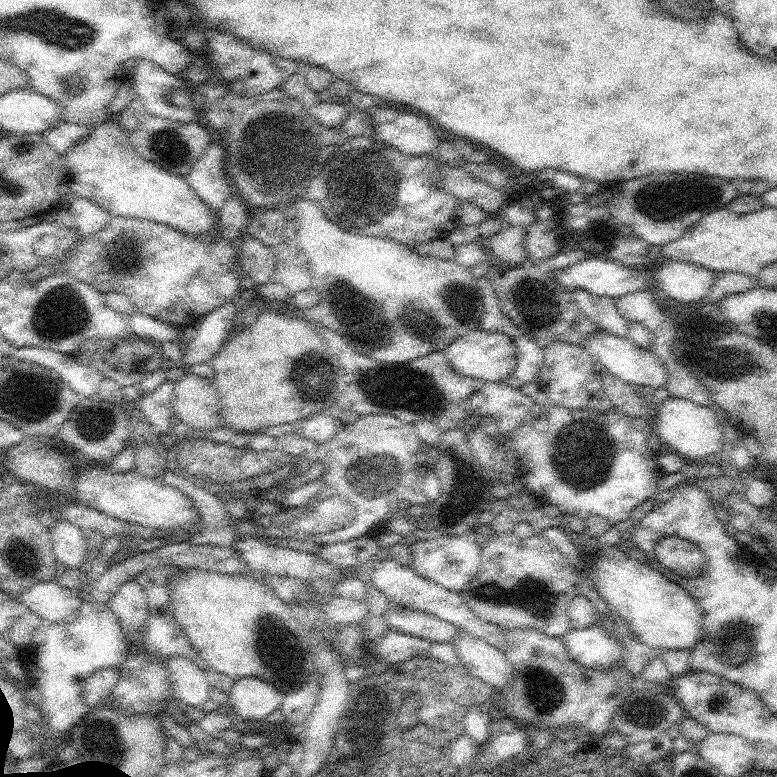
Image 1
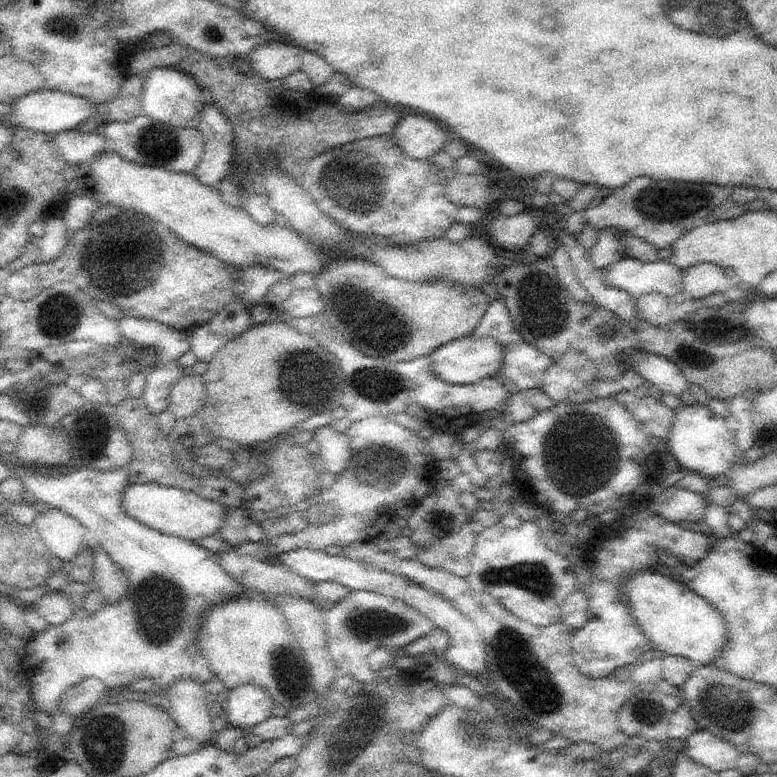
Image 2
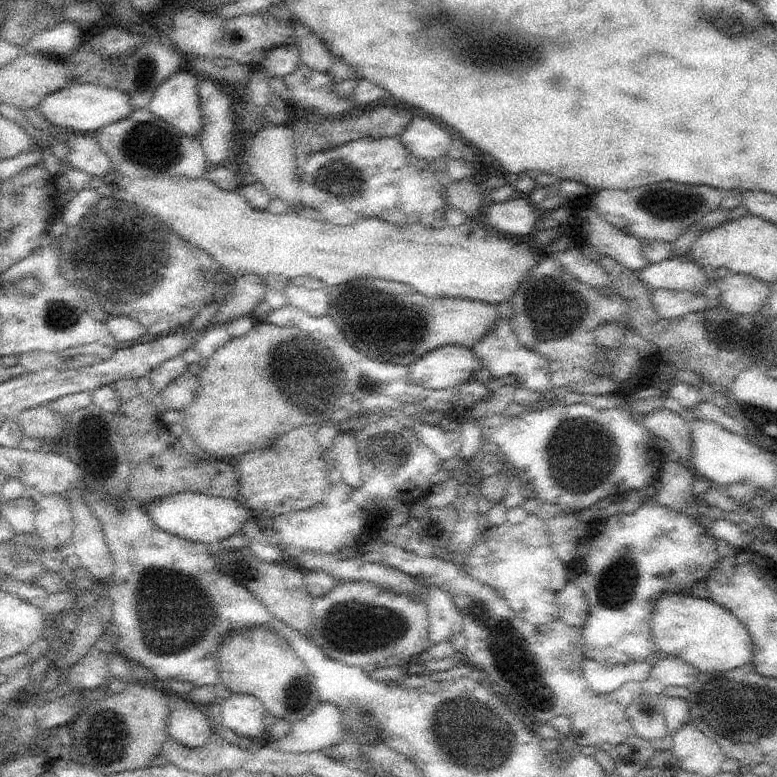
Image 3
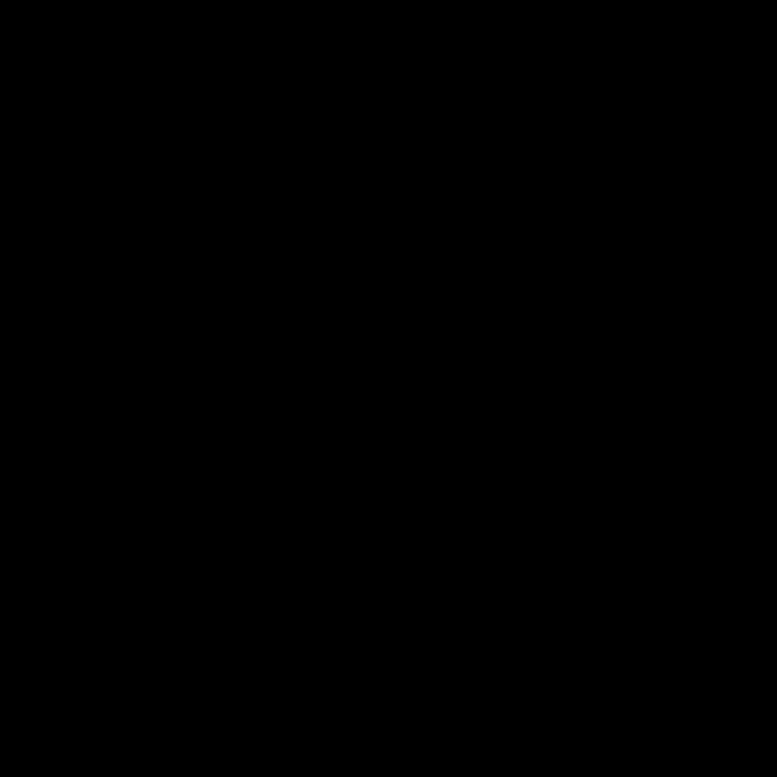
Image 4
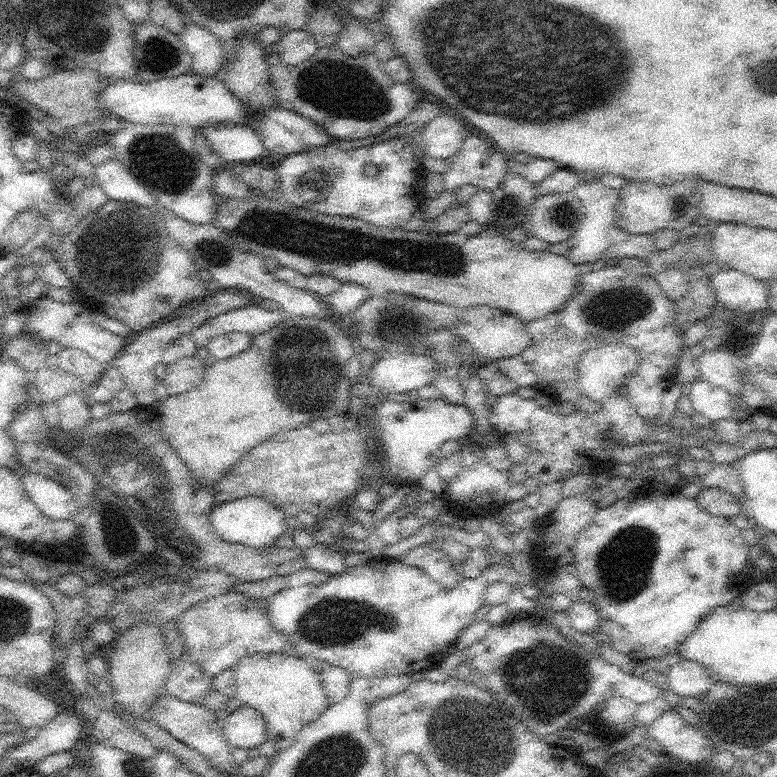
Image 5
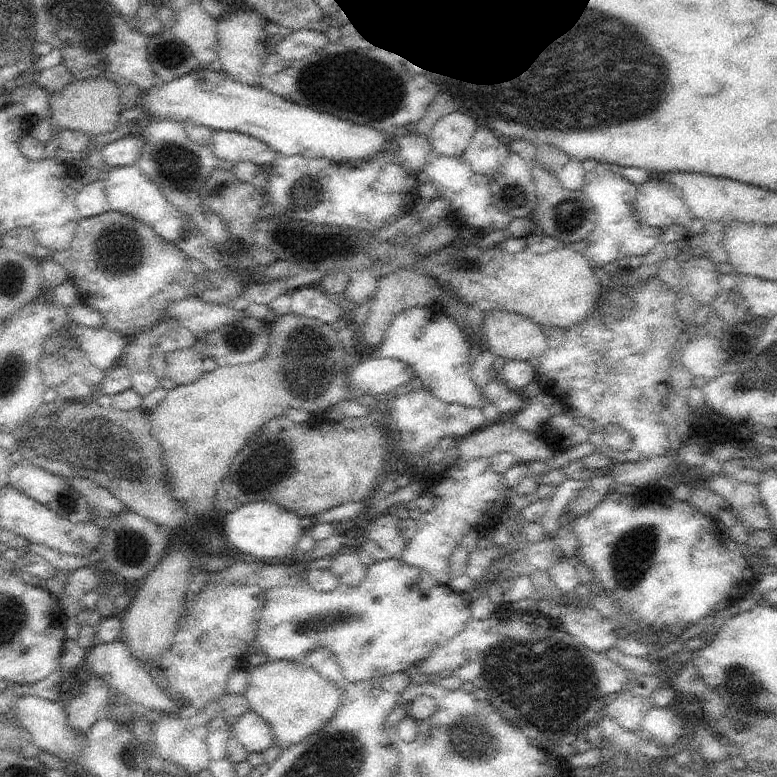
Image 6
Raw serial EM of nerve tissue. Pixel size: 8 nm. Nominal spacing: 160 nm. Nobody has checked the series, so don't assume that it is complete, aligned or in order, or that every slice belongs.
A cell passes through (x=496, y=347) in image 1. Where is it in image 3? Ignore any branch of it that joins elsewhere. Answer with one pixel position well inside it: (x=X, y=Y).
(x=450, y=367)

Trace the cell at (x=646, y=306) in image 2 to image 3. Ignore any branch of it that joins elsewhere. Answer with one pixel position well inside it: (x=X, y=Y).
(x=670, y=304)

